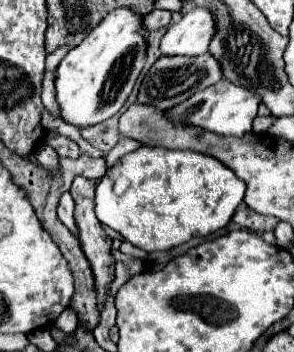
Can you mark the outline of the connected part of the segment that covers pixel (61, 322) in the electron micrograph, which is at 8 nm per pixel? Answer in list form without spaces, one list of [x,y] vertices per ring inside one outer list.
[[[65,310],[57,320],[55,320],[55,326],[66,334],[71,334],[77,330],[77,326],[79,326],[79,320],[77,320],[77,314],[75,314],[75,310]]]

